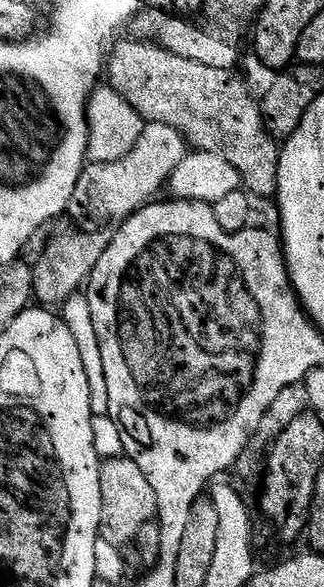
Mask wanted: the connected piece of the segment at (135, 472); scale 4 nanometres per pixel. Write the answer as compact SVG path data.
M124 456L104 459L101 463L99 488L101 489L100 541L120 547L136 543L143 524L152 522L157 517L155 488L151 488L147 476L143 476L139 464Z

